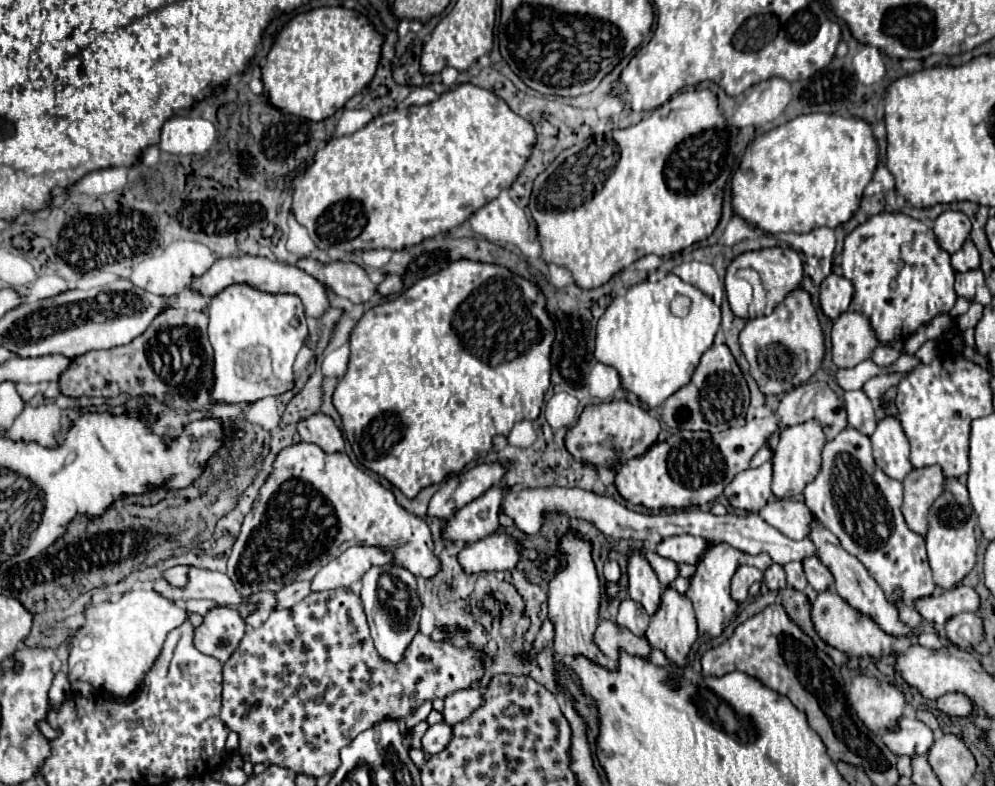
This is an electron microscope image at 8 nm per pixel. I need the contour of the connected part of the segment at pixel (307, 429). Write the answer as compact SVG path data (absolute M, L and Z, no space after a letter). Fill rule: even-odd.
M316 413L314 417L300 421L298 433L302 441L318 445L324 453L344 453L344 437L336 423L324 413Z

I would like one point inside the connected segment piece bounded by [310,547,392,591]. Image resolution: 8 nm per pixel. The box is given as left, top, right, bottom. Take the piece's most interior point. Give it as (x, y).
(347, 569)

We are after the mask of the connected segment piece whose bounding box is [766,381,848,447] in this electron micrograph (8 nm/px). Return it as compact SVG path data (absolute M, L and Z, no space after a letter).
M824 381L804 383L804 385L796 387L794 391L788 391L788 393L780 399L780 405L778 405L776 415L778 415L778 419L780 419L778 431L768 437L766 447L778 445L778 437L782 435L782 429L788 429L790 425L806 423L806 421L810 421L810 419L816 419L816 421L822 425L822 431L824 431L824 435L826 435L826 441L832 441L842 429L848 427L848 423L846 423L846 409L844 409L842 399L840 399L840 397L828 387L828 383L824 383Z

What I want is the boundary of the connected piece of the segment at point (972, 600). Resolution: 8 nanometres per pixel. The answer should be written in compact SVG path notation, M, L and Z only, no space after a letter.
M956 585L942 595L930 595L930 597L920 597L914 601L916 611L922 615L922 619L944 625L946 619L964 613L964 611L976 611L978 609L978 595L972 587L966 585Z

